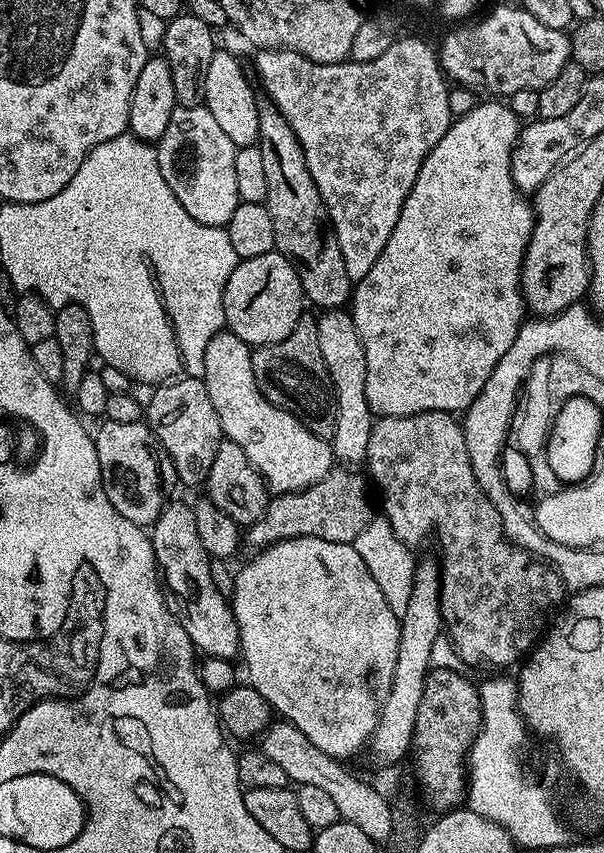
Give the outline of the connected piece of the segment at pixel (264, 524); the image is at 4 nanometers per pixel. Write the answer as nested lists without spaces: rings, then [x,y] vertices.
[[[340,466],[327,472],[317,484],[311,484],[302,492],[273,495],[260,521],[247,529],[247,543],[249,540],[256,550],[277,544],[279,540],[299,536],[313,536],[326,542],[353,543],[374,517],[372,504],[368,501],[368,488],[364,485],[363,478],[356,472],[359,471]]]

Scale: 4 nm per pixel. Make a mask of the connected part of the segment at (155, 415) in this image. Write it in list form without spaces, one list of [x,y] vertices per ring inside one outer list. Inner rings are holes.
[[[176,378],[161,383],[153,392],[156,393],[153,394],[152,401],[147,401],[146,404],[149,430],[166,450],[176,471],[177,481],[181,485],[189,484],[192,488],[199,484],[201,487],[208,479],[210,466],[214,466],[214,454],[218,454],[220,441],[225,439],[218,410],[214,410],[214,402],[210,402],[210,394],[203,379]]]

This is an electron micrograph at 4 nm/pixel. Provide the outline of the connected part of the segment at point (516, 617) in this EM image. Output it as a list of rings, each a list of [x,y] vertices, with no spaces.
[[[450,412],[379,417],[370,430],[366,468],[372,471],[380,487],[380,496],[384,499],[382,515],[392,524],[401,542],[415,546],[436,531],[437,538],[444,543],[440,618],[458,656],[472,664],[523,661],[549,627],[550,617],[565,603],[566,585],[551,564],[504,537],[506,521],[500,516],[497,501],[490,499],[481,490],[478,478],[474,478],[461,421]]]

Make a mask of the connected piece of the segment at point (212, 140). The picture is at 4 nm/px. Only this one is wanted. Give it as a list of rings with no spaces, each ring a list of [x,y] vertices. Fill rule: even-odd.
[[[177,106],[170,114],[170,126],[155,145],[158,166],[162,170],[162,178],[166,178],[166,186],[174,190],[174,198],[182,202],[186,214],[199,224],[223,228],[230,222],[234,210],[242,202],[238,194],[238,186],[234,179],[234,154],[236,144],[226,138],[226,134],[218,126],[214,114],[210,114],[207,106],[198,108],[182,108]]]

